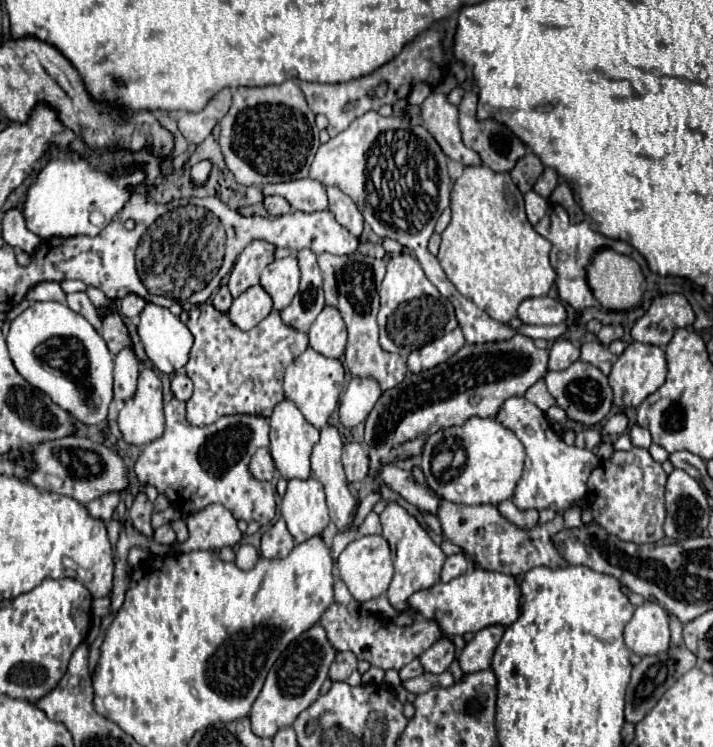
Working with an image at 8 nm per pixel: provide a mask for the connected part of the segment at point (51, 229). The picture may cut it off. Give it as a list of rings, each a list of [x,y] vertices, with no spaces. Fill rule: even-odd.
[[[66,152],[52,156],[48,164],[40,170],[36,182],[30,186],[26,202],[22,206],[26,226],[40,238],[68,238],[68,236],[96,236],[110,220],[124,208],[130,198],[126,186],[136,186],[144,180],[144,172],[134,168],[134,172],[114,172],[106,176],[90,168],[86,160],[72,160]]]

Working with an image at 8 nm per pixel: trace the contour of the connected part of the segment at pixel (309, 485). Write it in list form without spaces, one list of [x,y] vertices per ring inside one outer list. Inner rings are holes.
[[[314,476],[308,480],[288,480],[280,512],[296,542],[318,536],[330,522],[322,484]]]

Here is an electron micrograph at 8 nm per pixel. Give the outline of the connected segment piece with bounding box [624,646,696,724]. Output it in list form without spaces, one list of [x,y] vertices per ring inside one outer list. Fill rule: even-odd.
[[[670,646],[666,652],[660,652],[660,654],[654,654],[654,656],[644,656],[632,668],[632,680],[630,680],[628,690],[626,690],[626,708],[624,708],[626,722],[638,724],[640,720],[644,720],[644,716],[656,706],[656,702],[660,700],[660,696],[680,676],[684,676],[684,672],[688,672],[694,666],[696,666],[696,656],[686,646]]]

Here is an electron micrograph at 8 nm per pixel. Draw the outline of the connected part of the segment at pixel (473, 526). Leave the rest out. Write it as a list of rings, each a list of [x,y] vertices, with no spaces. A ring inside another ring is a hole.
[[[442,500],[438,520],[444,530],[444,538],[458,544],[466,550],[466,554],[480,564],[484,570],[494,570],[510,576],[526,574],[528,570],[536,566],[548,566],[548,568],[560,568],[566,566],[564,558],[558,554],[558,550],[552,544],[552,536],[564,528],[562,512],[556,514],[552,522],[546,522],[542,526],[534,526],[532,530],[520,530],[512,522],[508,522],[496,506],[482,504],[482,506],[462,506],[448,500]]]

